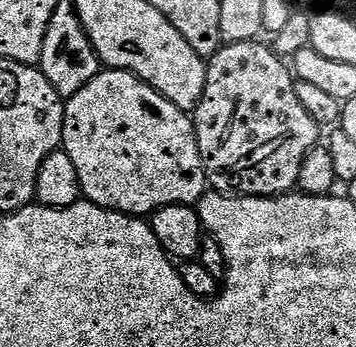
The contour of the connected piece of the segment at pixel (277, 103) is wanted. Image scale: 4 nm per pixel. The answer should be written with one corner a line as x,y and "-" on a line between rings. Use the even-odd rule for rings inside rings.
261,41
253,42
231,42
223,45
221,50
216,51
213,58
209,59
206,68
206,83
204,84
204,96
200,100
200,104
192,111
192,121
194,131
196,132
196,140
200,148
200,156
202,157
202,166
206,169
207,183
217,193
227,196
256,196
257,198
274,198
278,194
291,193
297,187
300,180
300,164
304,164
304,156
308,156
308,152
313,146
319,145
320,128
316,124
316,120
312,120
312,116
308,116
308,111
300,104
300,96
296,96
296,81
291,67
286,66
281,57
275,54
269,45
261,46

